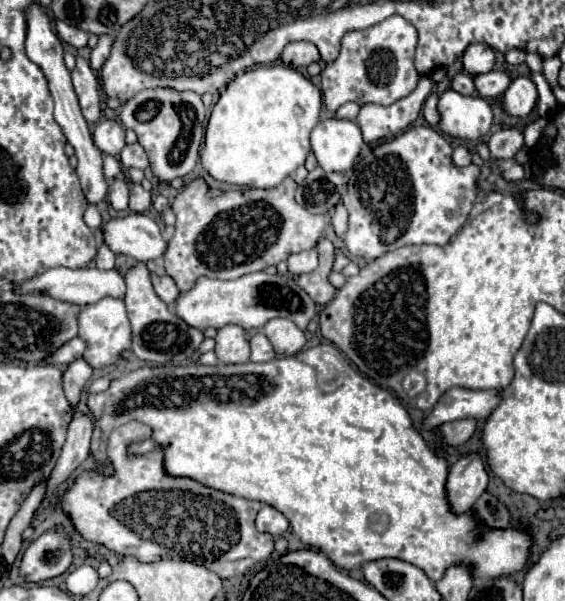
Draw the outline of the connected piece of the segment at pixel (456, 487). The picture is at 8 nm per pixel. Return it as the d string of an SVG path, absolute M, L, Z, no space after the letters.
M479 455L461 457L447 477L447 503L455 515L463 515L471 509L471 503L485 491L489 475Z

